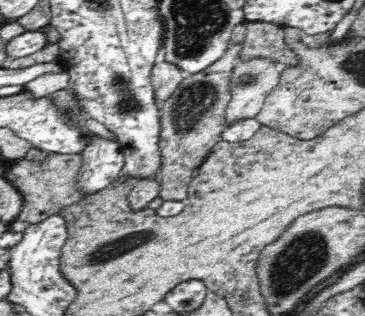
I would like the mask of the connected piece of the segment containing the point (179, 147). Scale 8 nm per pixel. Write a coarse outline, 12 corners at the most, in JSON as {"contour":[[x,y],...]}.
{"contour":[[243,41],[159,106],[163,201],[223,141]]}

